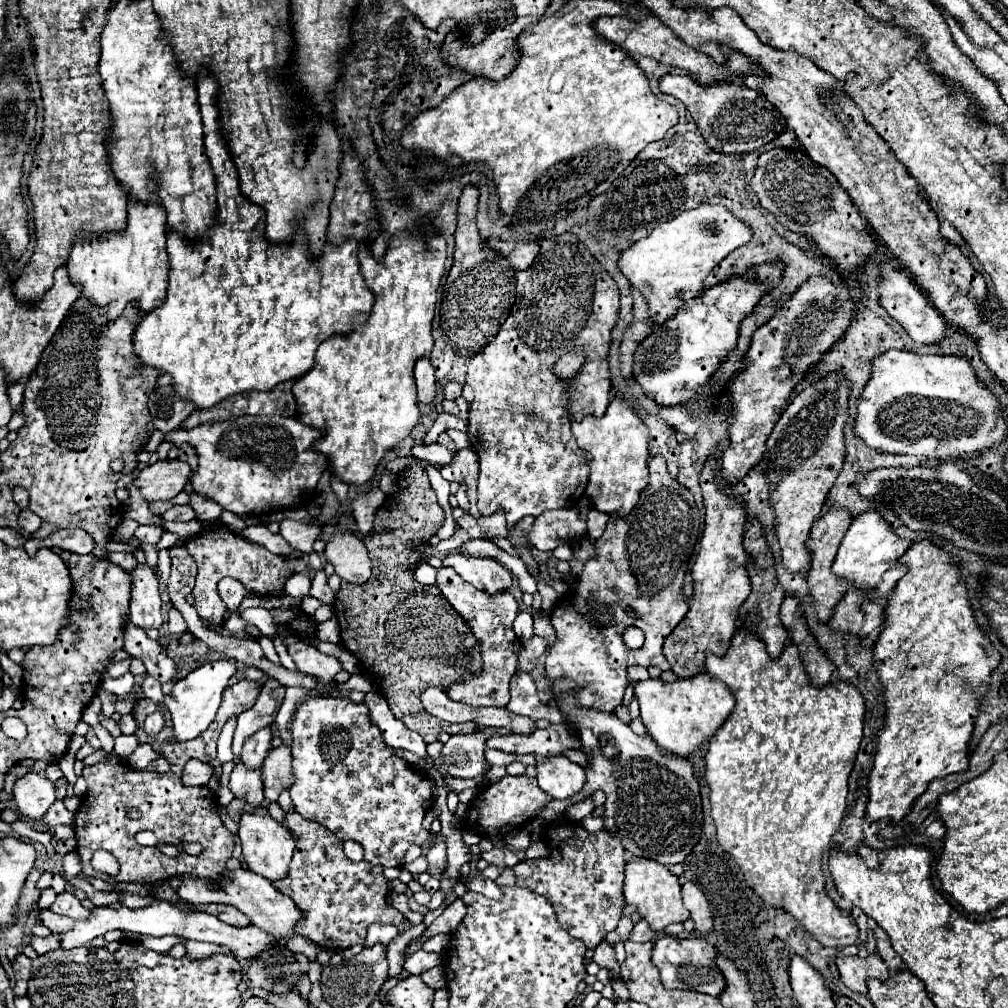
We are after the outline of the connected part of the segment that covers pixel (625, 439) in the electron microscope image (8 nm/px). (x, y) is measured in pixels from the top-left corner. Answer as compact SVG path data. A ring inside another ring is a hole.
M618 396L608 404L608 410L602 418L586 416L578 423L571 419L571 424L578 446L592 456L590 482L586 486L586 494L590 496L594 508L606 514L628 516L636 506L640 492L648 484L648 426Z

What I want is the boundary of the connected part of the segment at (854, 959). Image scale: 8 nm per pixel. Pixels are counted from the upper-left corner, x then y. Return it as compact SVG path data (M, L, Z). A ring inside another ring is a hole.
M868 954L868 956L838 956L836 966L840 970L840 980L854 992L866 994L866 980L878 978L886 980L888 978L888 966L878 954Z

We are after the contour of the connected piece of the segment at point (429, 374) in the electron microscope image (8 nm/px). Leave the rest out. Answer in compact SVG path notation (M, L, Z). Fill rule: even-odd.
M420 358L414 368L414 378L418 386L418 402L432 404L436 398L436 378L434 378L434 366L428 358Z

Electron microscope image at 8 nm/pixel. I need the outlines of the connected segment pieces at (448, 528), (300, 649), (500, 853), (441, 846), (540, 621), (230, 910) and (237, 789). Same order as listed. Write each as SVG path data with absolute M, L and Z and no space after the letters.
M442 508L444 510L444 514L446 514L446 522L442 524L442 528L438 530L438 538L440 540L446 540L446 538L450 538L452 534L454 534L454 520L452 520L452 514L450 514L450 508Z
M298 640L296 644L290 644L288 654L294 658L296 668L300 672L304 672L304 674L334 680L334 676L342 670L342 666L340 666L340 662L336 658L324 656L314 646L310 646L310 644L302 642L302 640Z
M492 848L490 852L482 852L480 857L487 861L488 864L504 866L504 848Z
M444 842L434 844L434 846L428 850L426 858L428 858L430 864L438 864L438 866L444 868L444 866L446 866L446 844L444 844Z
M540 612L536 616L536 634L546 638L550 644L554 642L554 628L550 624L550 612Z
M206 904L206 906L198 906L200 912L208 912L208 914L214 914L216 918L220 918L222 922L226 924L232 924L232 926L248 926L250 920L248 916L244 916L240 910L236 910L234 906L226 906L226 904Z
M242 762L236 764L230 776L230 788L236 798L242 798L248 804L258 806L264 800L262 794L262 768L244 768Z

